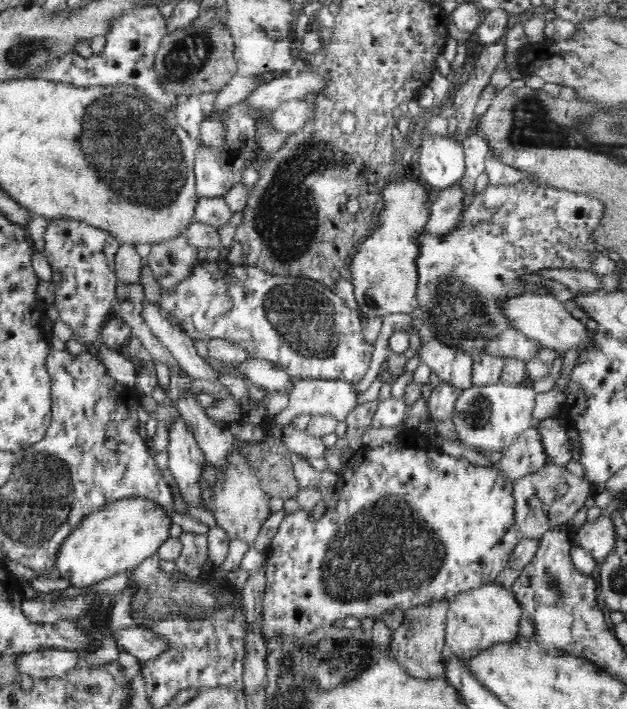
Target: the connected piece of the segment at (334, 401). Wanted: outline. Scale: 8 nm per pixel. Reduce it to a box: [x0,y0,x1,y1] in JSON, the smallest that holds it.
[275,380,358,424]

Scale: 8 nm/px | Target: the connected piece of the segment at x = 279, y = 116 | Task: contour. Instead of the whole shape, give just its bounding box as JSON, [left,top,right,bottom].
[269,99,309,134]

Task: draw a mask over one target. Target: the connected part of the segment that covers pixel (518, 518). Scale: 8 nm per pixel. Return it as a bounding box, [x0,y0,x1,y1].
[514,463,594,541]

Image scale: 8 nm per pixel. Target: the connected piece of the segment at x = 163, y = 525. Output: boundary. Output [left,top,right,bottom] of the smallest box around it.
[53,499,171,588]

